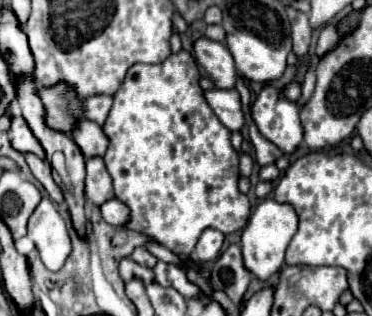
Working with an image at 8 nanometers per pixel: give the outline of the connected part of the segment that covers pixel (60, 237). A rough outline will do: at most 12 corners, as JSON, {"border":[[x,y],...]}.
{"border":[[45,196],[27,236],[43,264],[57,272],[71,238],[57,206]]}

